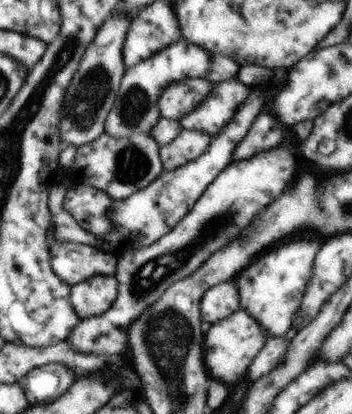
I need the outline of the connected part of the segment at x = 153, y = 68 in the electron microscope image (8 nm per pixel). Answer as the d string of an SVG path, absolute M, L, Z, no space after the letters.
M185 39L169 44L167 48L155 52L151 58L126 69L115 104L105 120L105 132L109 136L117 138L127 138L127 136L137 133L149 133L149 130L159 122L161 116L159 108L157 108L157 100L169 84L191 77L205 78L212 83L230 81L231 78L237 78L240 68L240 65L235 62L229 56L211 54Z

